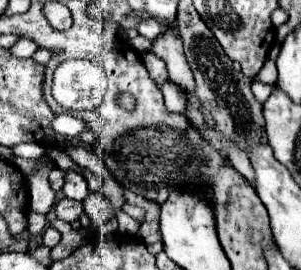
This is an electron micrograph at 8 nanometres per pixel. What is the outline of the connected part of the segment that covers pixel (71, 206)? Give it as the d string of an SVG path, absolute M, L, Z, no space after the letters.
M61 199L57 205L55 205L55 213L61 221L67 221L67 223L73 223L77 221L85 209L83 209L83 203L81 201L71 201L71 199Z

